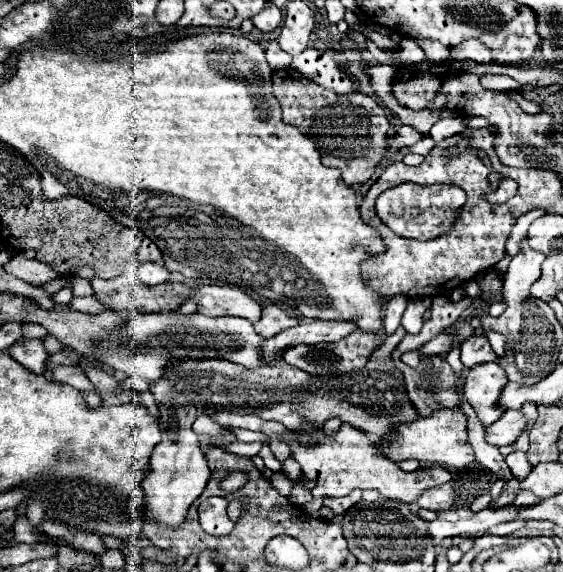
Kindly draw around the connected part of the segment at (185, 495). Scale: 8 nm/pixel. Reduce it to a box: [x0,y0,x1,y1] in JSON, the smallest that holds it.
[143,378,211,528]

